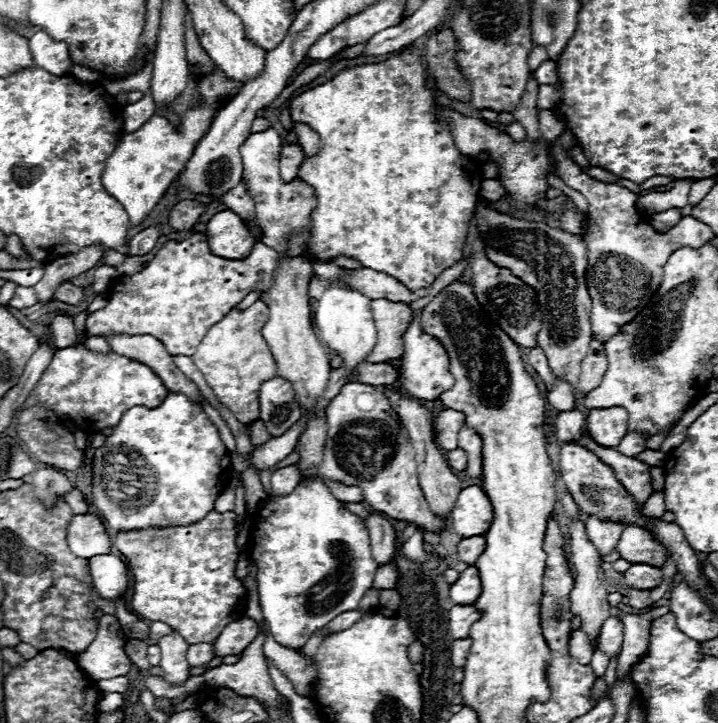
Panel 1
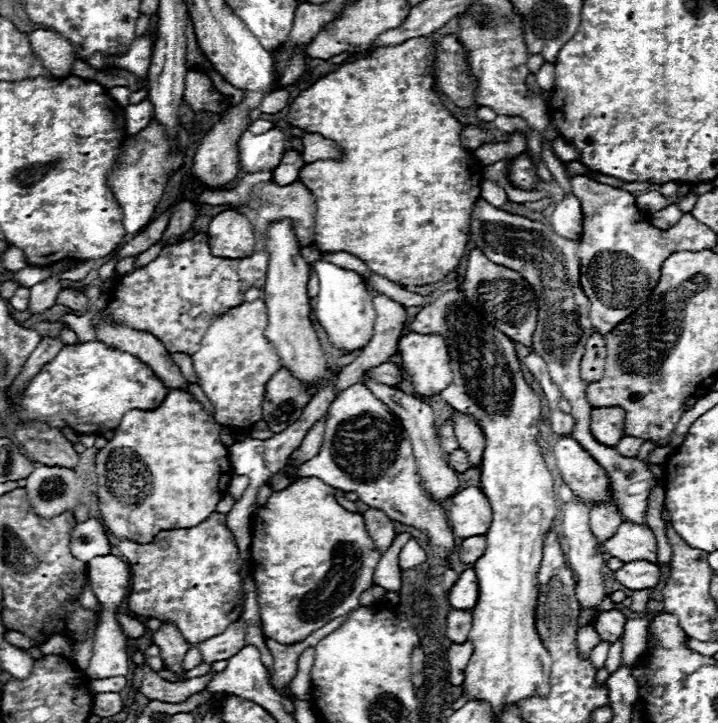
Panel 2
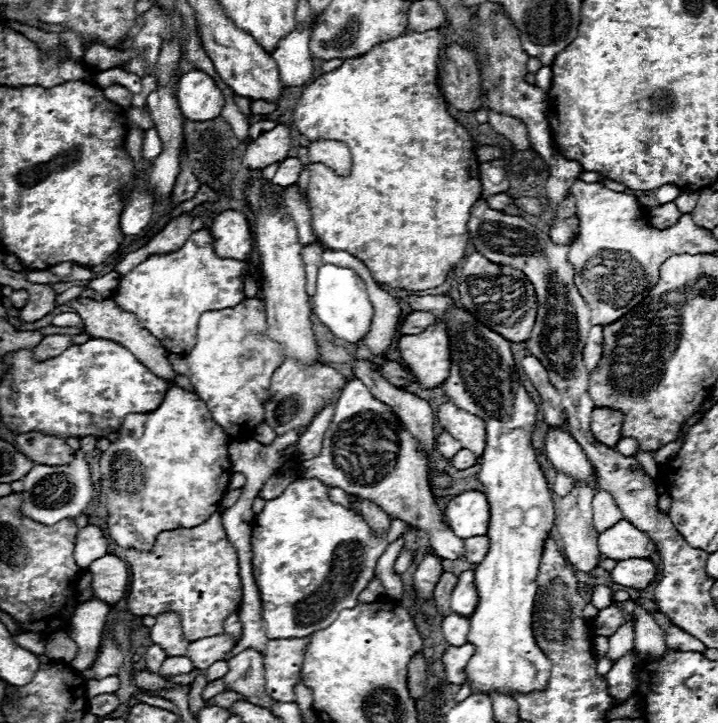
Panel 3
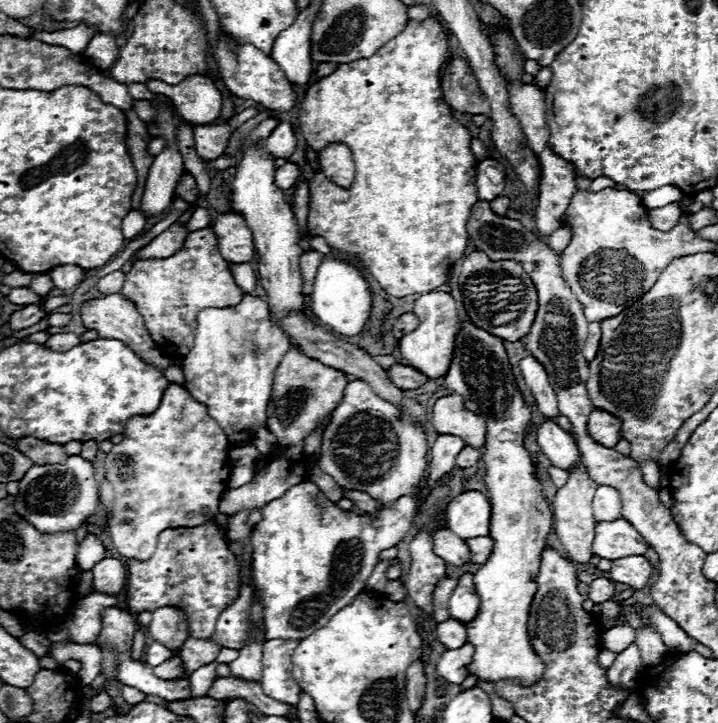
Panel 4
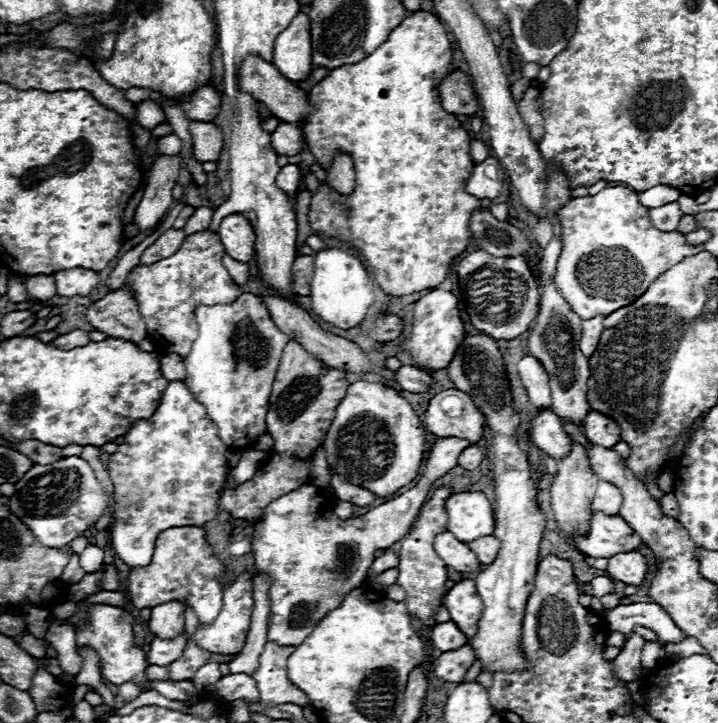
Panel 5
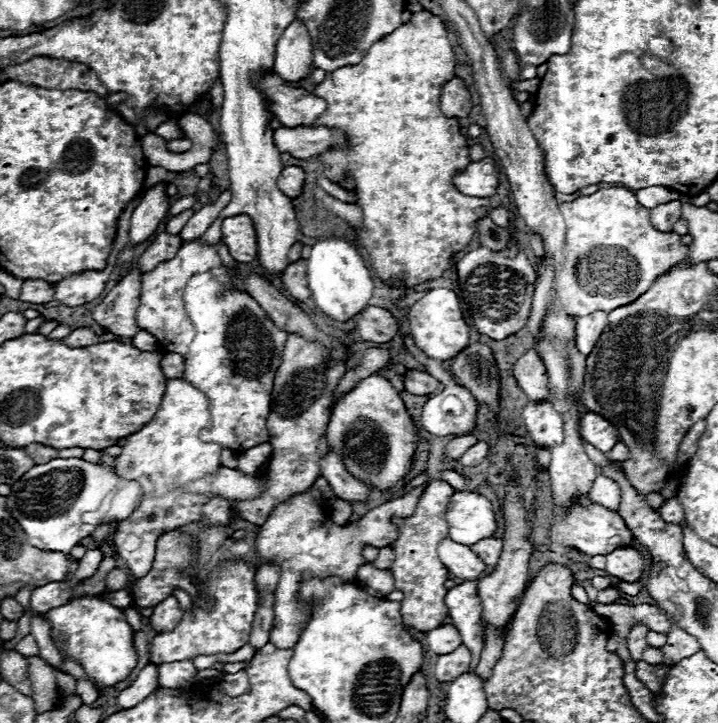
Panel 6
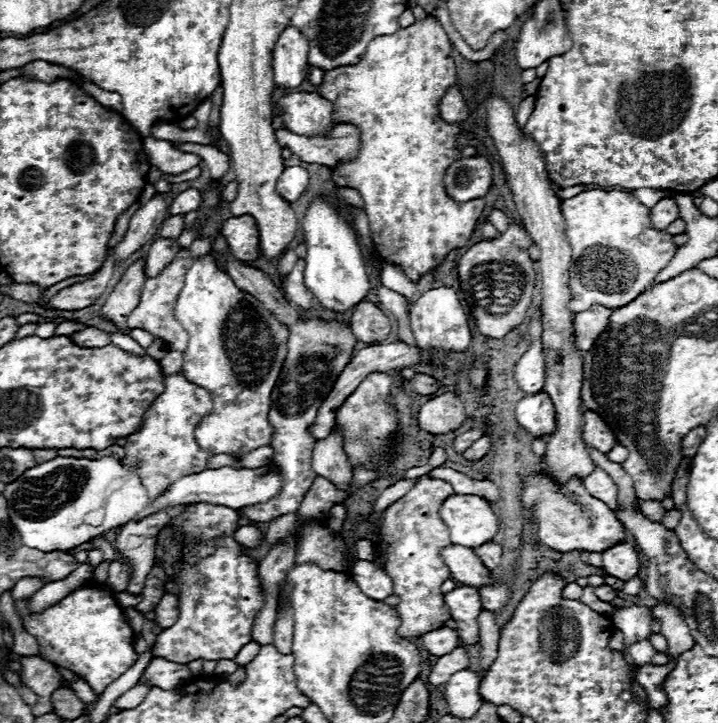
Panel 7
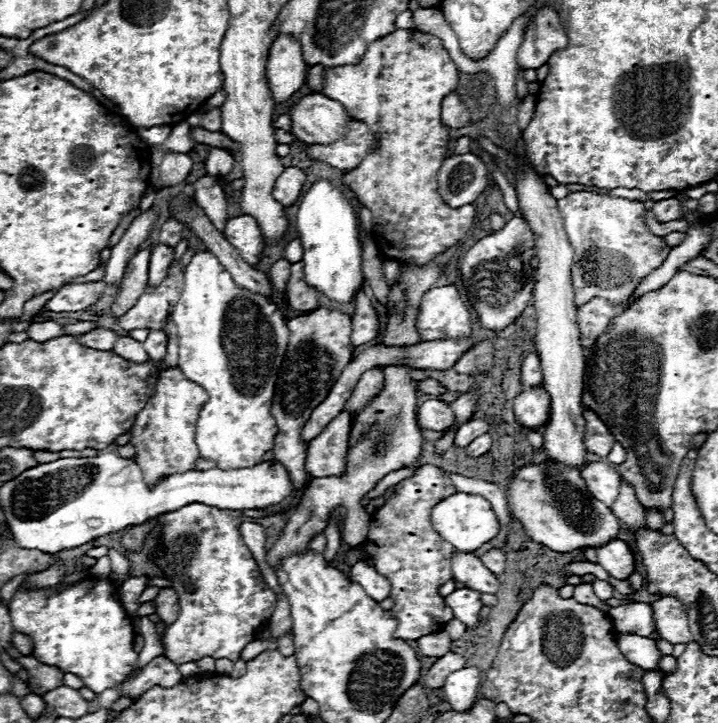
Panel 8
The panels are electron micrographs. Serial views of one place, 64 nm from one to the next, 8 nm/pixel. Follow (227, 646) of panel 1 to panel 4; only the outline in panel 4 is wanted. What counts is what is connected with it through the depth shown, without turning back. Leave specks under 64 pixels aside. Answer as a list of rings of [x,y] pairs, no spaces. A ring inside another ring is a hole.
[[[188,638],[184,642],[184,648],[180,652],[184,666],[186,666],[186,676],[190,676],[194,670],[198,670],[200,666],[206,666],[210,662],[216,660],[216,656],[220,654],[222,646],[218,646],[212,640],[196,640],[196,638]]]

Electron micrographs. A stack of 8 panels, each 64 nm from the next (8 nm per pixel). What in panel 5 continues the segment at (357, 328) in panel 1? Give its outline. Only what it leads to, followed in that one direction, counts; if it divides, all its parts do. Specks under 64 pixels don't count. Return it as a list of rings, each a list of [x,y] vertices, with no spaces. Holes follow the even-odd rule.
[[[328,248],[322,252],[316,252],[316,264],[314,264],[314,278],[310,282],[310,298],[312,298],[312,310],[316,316],[320,316],[324,322],[330,322],[332,326],[340,330],[350,330],[358,326],[366,314],[370,304],[374,302],[372,292],[372,280],[362,266],[362,262],[338,248]]]

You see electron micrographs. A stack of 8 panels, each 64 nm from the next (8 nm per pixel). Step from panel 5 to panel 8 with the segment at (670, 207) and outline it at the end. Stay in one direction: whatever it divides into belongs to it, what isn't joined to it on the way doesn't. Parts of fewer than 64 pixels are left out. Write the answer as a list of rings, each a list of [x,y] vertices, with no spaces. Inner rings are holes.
[[[676,198],[654,202],[652,212],[654,212],[654,218],[658,222],[670,222],[670,220],[682,218],[682,208],[680,208],[680,202]]]

